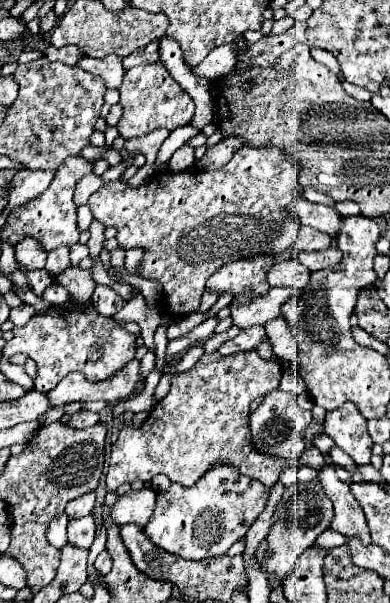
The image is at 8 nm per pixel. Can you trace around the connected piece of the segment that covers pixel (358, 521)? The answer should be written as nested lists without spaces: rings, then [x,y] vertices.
[[[333,463],[323,465],[319,469],[319,481],[321,481],[321,487],[323,487],[325,495],[333,503],[335,515],[333,515],[333,521],[331,521],[331,529],[339,531],[343,535],[357,535],[367,545],[369,539],[371,539],[367,519],[363,515],[361,505],[351,495],[349,485],[343,483],[337,477],[337,465],[333,465]]]

